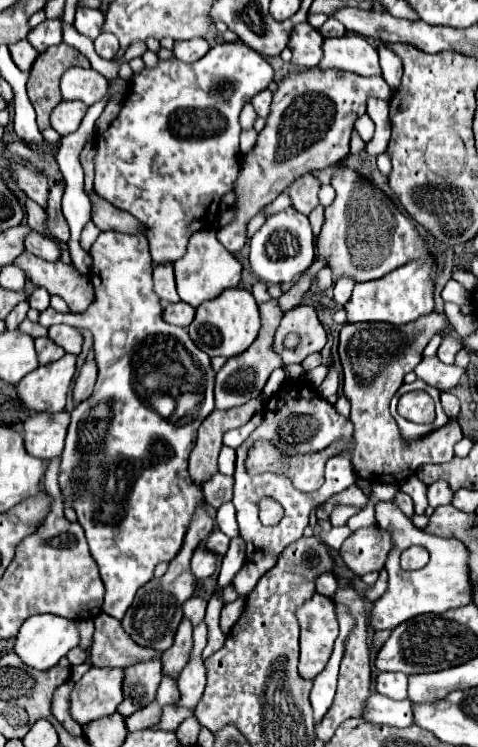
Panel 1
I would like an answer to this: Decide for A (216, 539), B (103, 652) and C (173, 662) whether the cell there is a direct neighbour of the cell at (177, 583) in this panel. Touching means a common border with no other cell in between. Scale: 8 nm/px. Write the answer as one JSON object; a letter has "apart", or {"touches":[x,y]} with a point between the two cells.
{"A":{"touches":[209,534]},"B":{"touches":[135,641]},"C":{"touches":[174,636]}}

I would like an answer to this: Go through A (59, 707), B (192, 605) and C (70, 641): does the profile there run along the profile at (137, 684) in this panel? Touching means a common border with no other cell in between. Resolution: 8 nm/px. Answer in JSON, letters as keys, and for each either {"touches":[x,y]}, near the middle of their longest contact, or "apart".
{"A":"apart","B":"apart","C":"apart"}

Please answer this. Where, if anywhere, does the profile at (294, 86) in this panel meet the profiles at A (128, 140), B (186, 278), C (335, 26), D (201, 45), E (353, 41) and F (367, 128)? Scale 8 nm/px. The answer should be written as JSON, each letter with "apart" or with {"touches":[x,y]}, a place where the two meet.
{"A":{"touches":[238,172]},"B":{"touches":[223,245]},"C":"apart","D":"apart","E":{"touches":[347,71]},"F":{"touches":[357,119]}}

